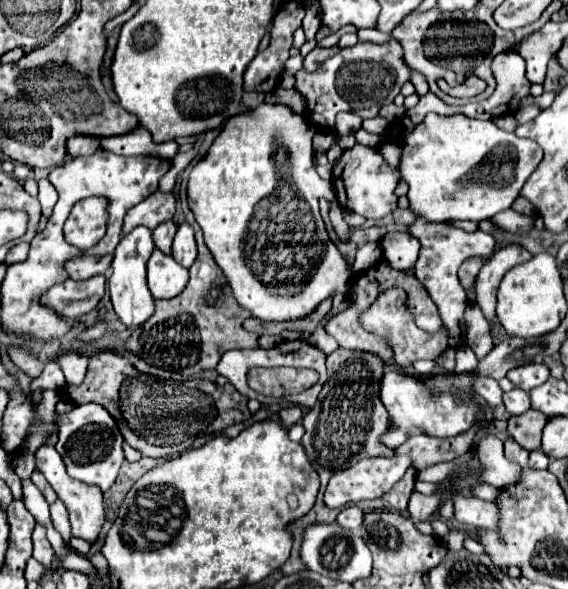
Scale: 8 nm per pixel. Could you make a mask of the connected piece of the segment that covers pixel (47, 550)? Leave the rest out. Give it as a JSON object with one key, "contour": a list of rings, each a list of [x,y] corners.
{"contour":[[[36,524],[36,530],[34,530],[32,540],[34,540],[34,558],[36,558],[38,562],[50,566],[50,562],[52,562],[52,558],[54,558],[54,550],[52,550],[50,542],[46,540],[46,530],[44,530],[40,524]]]}

